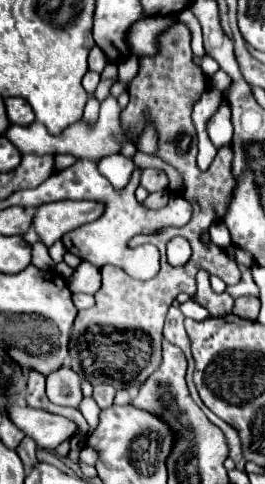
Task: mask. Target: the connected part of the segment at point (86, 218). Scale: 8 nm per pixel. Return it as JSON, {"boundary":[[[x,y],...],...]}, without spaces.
{"boundary":[[[54,201],[36,207],[32,227],[40,241],[50,247],[64,233],[94,221],[102,215],[102,205],[96,201]]]}

